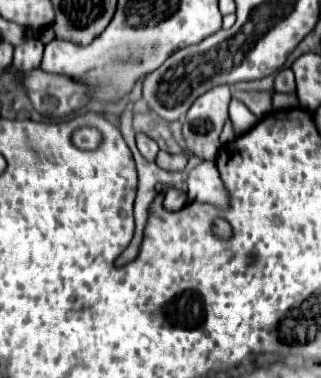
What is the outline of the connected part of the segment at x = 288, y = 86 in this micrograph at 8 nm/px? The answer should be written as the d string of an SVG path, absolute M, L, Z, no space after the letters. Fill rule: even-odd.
M283 68L275 78L275 90L283 94L293 94L296 91L295 76L291 68Z

